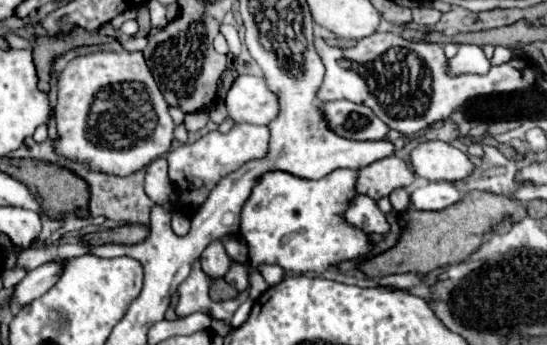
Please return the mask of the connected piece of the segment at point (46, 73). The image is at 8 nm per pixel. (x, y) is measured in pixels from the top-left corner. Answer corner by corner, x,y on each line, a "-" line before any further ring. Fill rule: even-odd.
75,29
71,35
61,37
61,39
47,39
47,37
37,37
35,47
33,47
33,59
39,75
39,89
49,93
49,83
51,83
51,69
53,63
57,61
59,55
83,47
83,45
103,45
114,41
111,37
103,37
97,31
87,33
83,29

